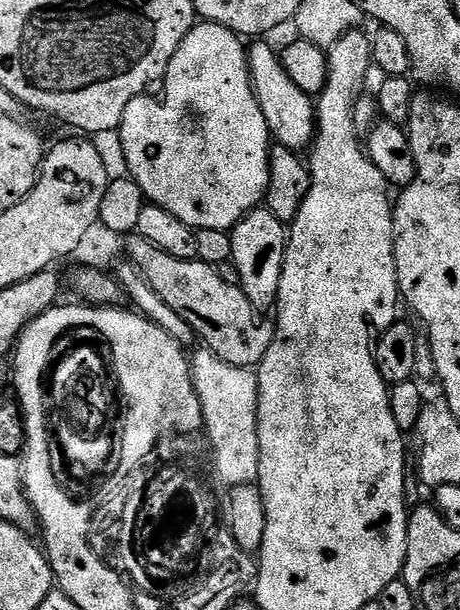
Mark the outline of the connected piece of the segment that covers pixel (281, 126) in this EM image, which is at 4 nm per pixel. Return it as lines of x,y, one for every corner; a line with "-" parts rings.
266,41
249,44
248,65
250,79
254,82
254,92
260,101
264,121
268,121
273,142
299,153
305,152
314,141
315,100
308,93
304,93
304,89
300,89
300,85
296,85
292,77
288,77
288,69
284,69
281,54
277,50
273,51

